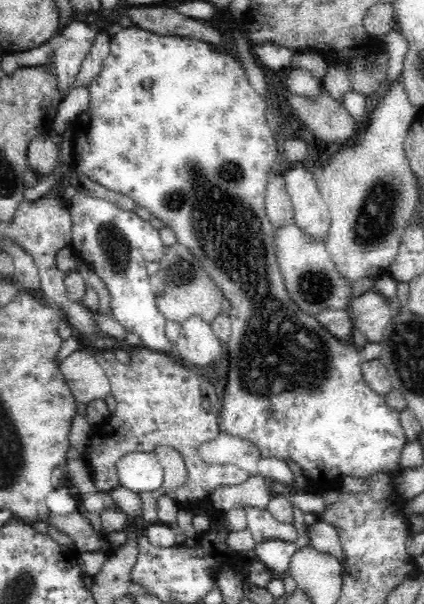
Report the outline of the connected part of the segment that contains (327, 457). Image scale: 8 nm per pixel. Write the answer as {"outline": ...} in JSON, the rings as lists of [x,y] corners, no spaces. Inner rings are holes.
{"outline":[[[130,26],[130,28],[124,28],[124,30],[120,30],[118,34],[114,34],[114,38],[112,38],[112,42],[110,42],[110,54],[108,54],[108,58],[104,60],[104,68],[102,68],[102,72],[90,82],[90,88],[88,88],[88,90],[90,90],[90,94],[92,94],[90,106],[88,106],[88,110],[86,110],[84,114],[80,114],[84,122],[86,122],[86,116],[88,116],[88,124],[72,124],[72,126],[70,126],[70,138],[72,138],[72,148],[74,148],[74,150],[72,150],[72,154],[74,154],[74,160],[72,160],[72,162],[74,162],[74,168],[76,168],[78,172],[86,174],[90,180],[98,182],[100,186],[104,186],[104,188],[108,188],[108,190],[112,190],[112,192],[118,192],[118,194],[124,194],[124,196],[132,198],[132,200],[136,202],[136,206],[146,208],[154,218],[160,218],[164,226],[172,228],[174,234],[176,234],[176,238],[178,238],[178,242],[190,248],[190,252],[202,262],[202,268],[208,272],[210,280],[214,280],[214,284],[220,288],[220,292],[224,294],[224,298],[230,302],[230,308],[232,308],[232,312],[230,312],[232,338],[230,338],[230,342],[228,342],[230,368],[228,368],[228,376],[226,376],[226,388],[224,388],[224,398],[222,398],[222,410],[218,412],[218,414],[220,414],[220,418],[218,418],[218,428],[220,428],[220,430],[226,430],[226,432],[234,432],[234,434],[238,434],[240,438],[250,438],[252,444],[258,444],[262,456],[276,456],[276,458],[282,458],[282,460],[286,458],[284,462],[294,462],[296,466],[300,466],[300,468],[304,470],[304,476],[306,476],[308,484],[310,484],[310,492],[316,494],[316,496],[318,496],[318,490],[336,488],[346,476],[364,476],[362,472],[370,472],[370,468],[390,468],[390,470],[398,468],[398,470],[402,472],[402,468],[400,468],[400,454],[402,454],[402,448],[404,448],[408,442],[406,442],[404,430],[402,430],[402,426],[400,426],[400,412],[394,410],[394,408],[390,408],[390,406],[386,404],[386,396],[380,396],[380,394],[376,394],[372,388],[368,388],[368,384],[366,384],[366,380],[364,380],[364,374],[362,374],[362,364],[364,364],[364,360],[360,358],[360,348],[356,348],[352,342],[342,342],[342,340],[338,340],[336,336],[332,336],[332,334],[316,320],[316,316],[304,314],[304,312],[292,302],[292,298],[290,298],[290,294],[288,294],[288,290],[286,290],[286,282],[284,282],[284,278],[282,278],[282,270],[280,270],[278,256],[276,256],[276,248],[274,248],[274,236],[276,236],[276,234],[274,234],[274,226],[272,226],[272,222],[270,222],[270,218],[268,218],[268,214],[266,214],[266,202],[264,202],[266,186],[268,186],[268,172],[272,170],[272,164],[274,164],[274,160],[276,160],[276,156],[278,156],[278,144],[276,144],[274,132],[270,130],[270,126],[268,126],[268,122],[266,122],[266,112],[268,112],[266,98],[262,98],[262,96],[250,86],[248,76],[244,74],[242,64],[240,64],[236,58],[228,56],[226,52],[218,50],[214,44],[210,44],[210,42],[206,42],[206,40],[194,40],[194,38],[182,38],[182,36],[162,36],[162,34],[154,34],[154,32],[150,32],[150,30],[144,30],[144,28]]]}

